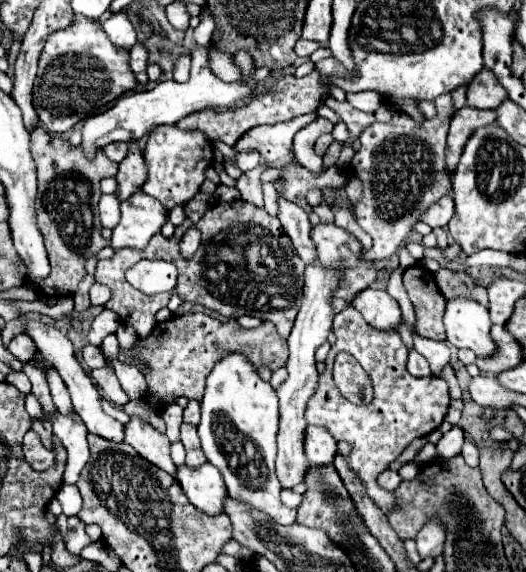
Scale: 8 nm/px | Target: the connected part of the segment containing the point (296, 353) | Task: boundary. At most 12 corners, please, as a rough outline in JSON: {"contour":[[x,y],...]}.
{"contour":[[336,270],[304,272],[288,338],[288,378],[276,388],[276,476],[292,490],[310,470],[306,406],[318,388],[314,352],[332,332]]}

